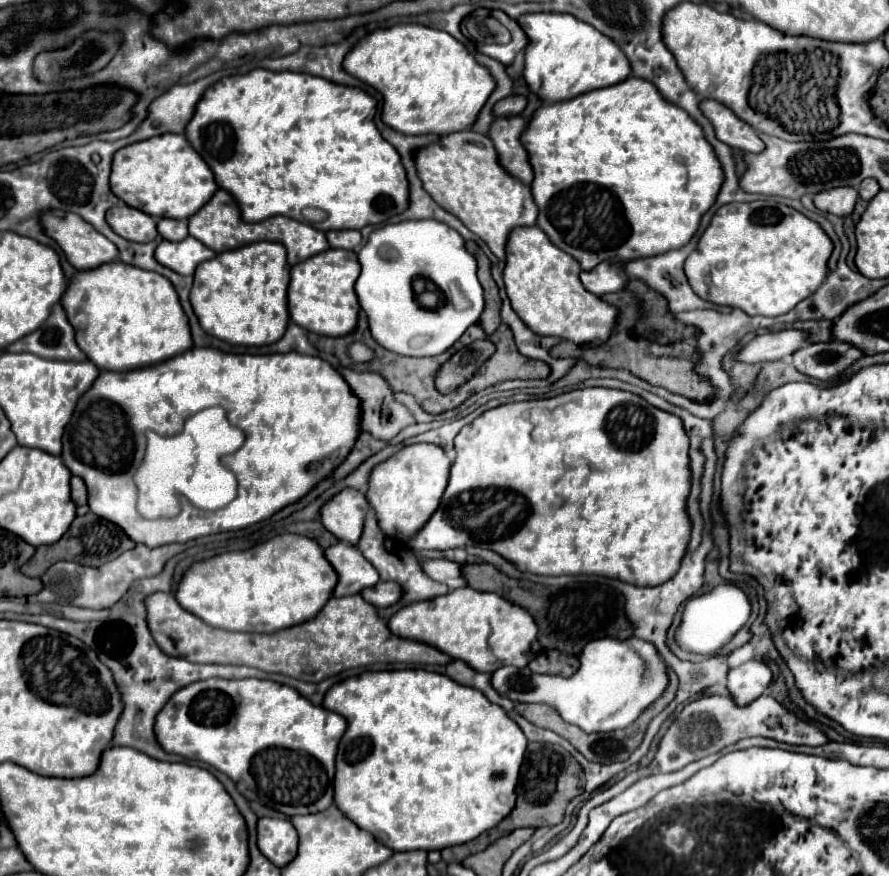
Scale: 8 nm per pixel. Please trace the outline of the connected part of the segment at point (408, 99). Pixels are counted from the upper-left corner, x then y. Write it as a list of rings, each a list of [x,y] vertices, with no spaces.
[[[414,23],[376,29],[362,37],[346,55],[342,67],[382,93],[382,121],[406,135],[446,135],[470,129],[496,87],[492,75],[476,63],[460,41],[446,31]]]

